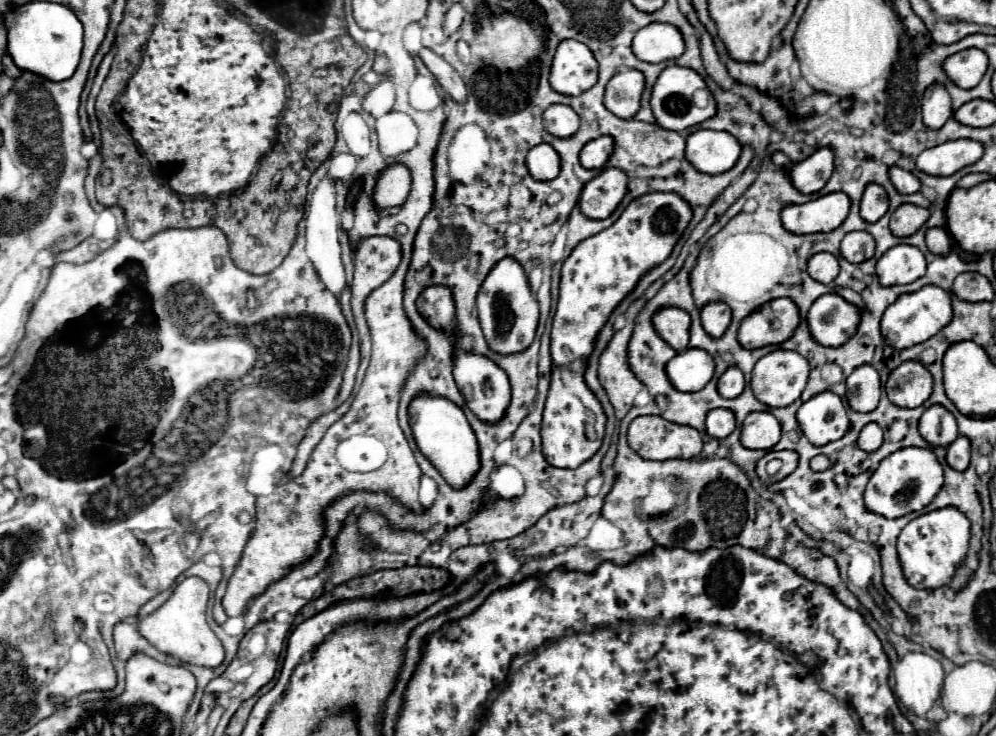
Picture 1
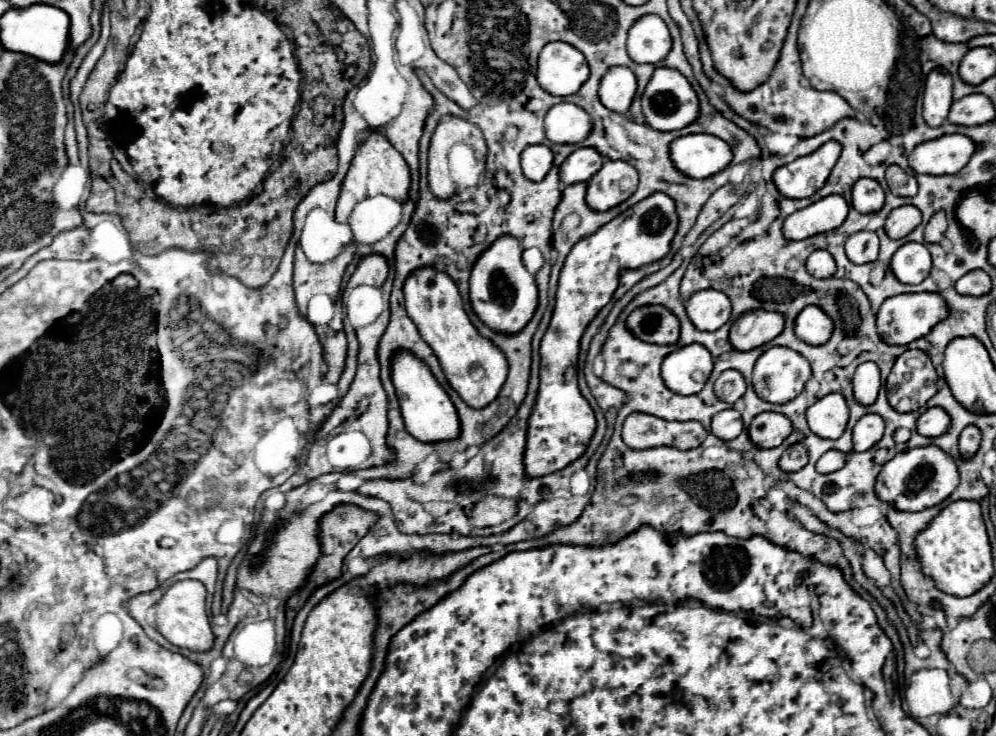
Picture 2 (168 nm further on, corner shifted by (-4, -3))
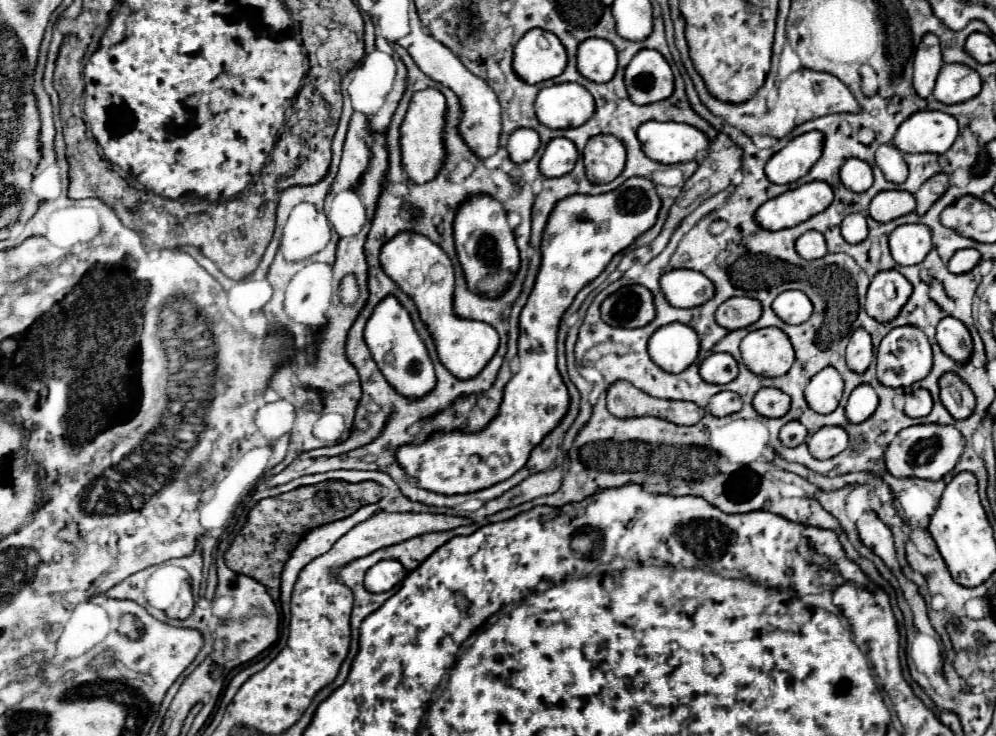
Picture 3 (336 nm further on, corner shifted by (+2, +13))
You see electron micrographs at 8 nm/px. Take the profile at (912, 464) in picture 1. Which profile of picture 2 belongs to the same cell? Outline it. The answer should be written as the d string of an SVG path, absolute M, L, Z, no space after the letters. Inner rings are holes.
M919 446L905 452L899 452L893 460L889 460L877 476L875 492L881 500L893 504L899 510L917 512L935 504L941 504L949 498L959 486L959 468L955 458L941 450L939 446Z

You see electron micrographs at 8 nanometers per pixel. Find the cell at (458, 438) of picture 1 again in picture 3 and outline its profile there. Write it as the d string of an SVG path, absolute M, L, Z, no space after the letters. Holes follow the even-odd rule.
M387 296L377 304L365 326L365 342L387 382L397 388L397 392L401 392L401 396L405 396L407 400L419 400L435 388L437 378L429 352L421 342L419 334L415 332L409 312L397 302L397 298Z

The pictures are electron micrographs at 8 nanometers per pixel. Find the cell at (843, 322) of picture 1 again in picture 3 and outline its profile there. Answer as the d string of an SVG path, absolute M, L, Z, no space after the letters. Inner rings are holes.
M787 290L775 298L773 310L787 324L801 324L811 318L813 304L807 294L799 290Z

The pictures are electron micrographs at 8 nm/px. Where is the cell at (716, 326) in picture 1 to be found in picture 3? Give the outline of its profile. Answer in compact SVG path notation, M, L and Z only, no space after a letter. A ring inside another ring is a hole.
M671 270L661 276L661 290L677 308L697 308L715 296L713 282L693 270Z

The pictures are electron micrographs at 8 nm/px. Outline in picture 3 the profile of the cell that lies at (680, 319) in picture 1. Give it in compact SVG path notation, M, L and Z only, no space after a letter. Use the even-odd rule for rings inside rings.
M625 286L601 304L601 318L611 326L641 328L657 316L653 294L645 286Z

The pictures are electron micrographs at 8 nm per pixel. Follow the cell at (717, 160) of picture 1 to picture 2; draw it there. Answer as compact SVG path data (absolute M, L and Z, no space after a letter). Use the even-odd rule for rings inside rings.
M711 134L679 136L669 144L673 166L689 178L709 178L733 160L727 142Z

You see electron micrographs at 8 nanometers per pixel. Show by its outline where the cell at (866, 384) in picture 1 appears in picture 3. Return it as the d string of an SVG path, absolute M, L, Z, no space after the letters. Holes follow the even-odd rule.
M857 330L849 344L847 344L847 366L857 372L863 374L869 364L873 360L873 346L871 346L871 336L865 330Z

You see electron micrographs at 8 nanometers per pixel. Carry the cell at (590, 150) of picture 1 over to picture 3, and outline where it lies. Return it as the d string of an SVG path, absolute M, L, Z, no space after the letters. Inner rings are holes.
M553 138L541 156L541 174L547 178L563 176L573 170L577 162L577 146L569 138Z

